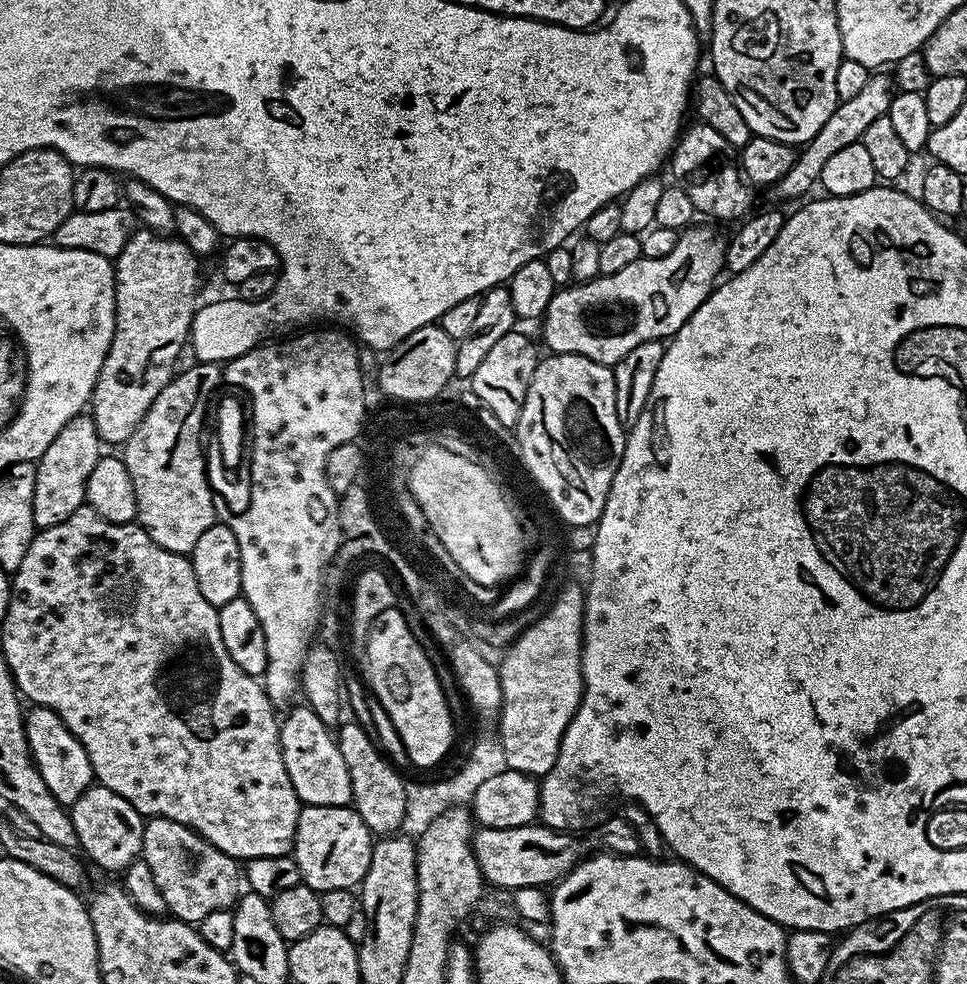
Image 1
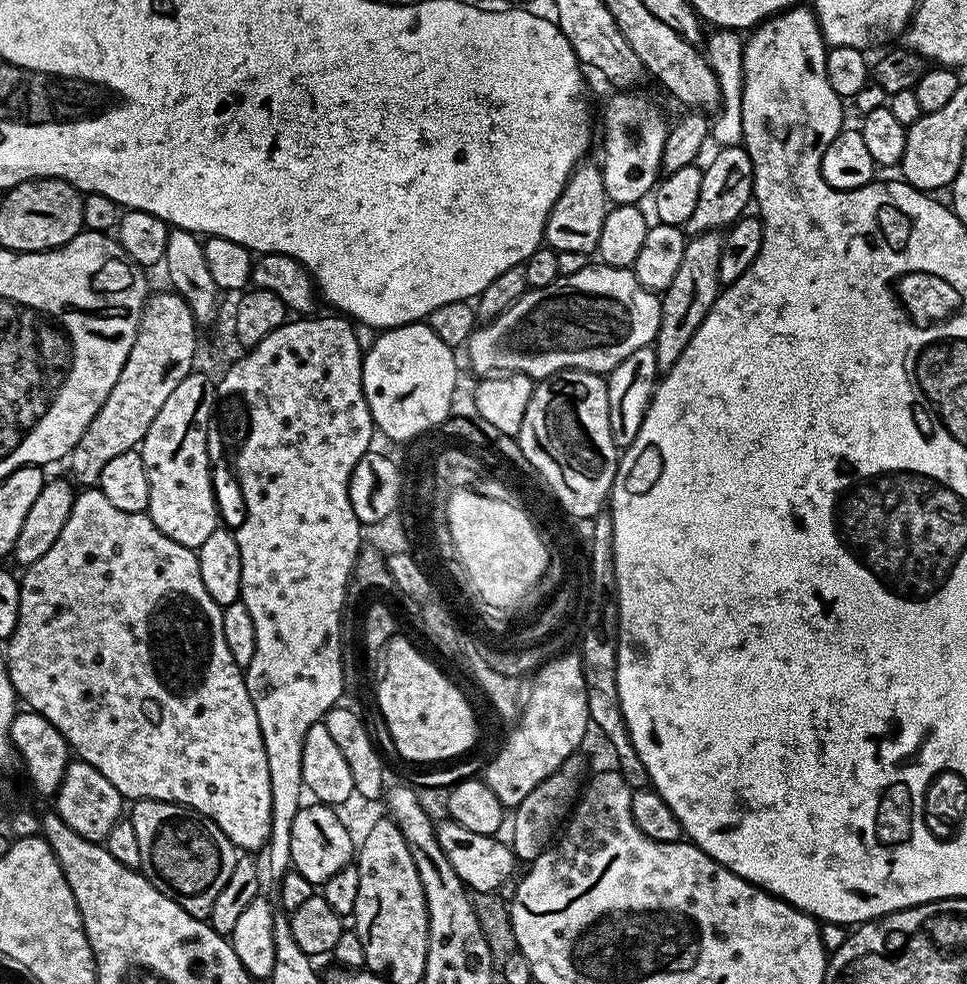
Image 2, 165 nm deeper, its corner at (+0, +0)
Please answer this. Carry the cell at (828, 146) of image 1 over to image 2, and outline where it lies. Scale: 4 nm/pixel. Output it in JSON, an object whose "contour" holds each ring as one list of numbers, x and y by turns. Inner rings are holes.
{"contour":[[719,231,695,233,687,241,682,262,679,263,673,280,662,292,660,325,654,341,656,367,661,373,669,372,674,366,674,362,678,362,678,358,682,358,682,350,686,350,686,346,690,346,690,338,694,338,698,326,702,326,706,314,710,314,716,297,722,291,722,285,718,278,721,243,722,236]]}

